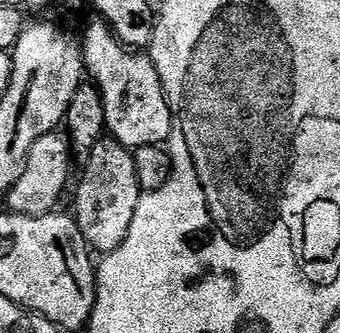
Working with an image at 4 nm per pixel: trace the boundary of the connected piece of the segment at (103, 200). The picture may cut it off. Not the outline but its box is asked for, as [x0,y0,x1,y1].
[72,135,143,255]

